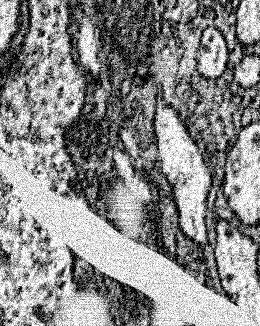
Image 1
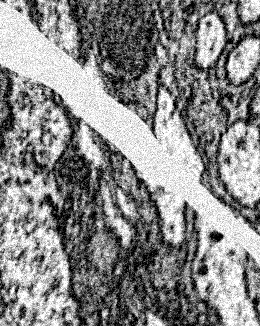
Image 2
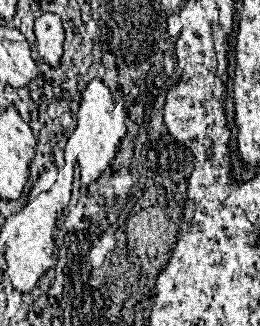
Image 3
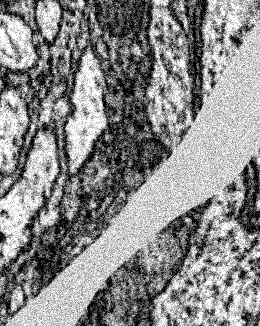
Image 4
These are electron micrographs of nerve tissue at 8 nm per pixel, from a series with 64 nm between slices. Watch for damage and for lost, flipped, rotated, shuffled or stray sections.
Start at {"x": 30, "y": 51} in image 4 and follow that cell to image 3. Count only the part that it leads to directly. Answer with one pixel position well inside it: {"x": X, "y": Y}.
{"x": 8, "y": 54}

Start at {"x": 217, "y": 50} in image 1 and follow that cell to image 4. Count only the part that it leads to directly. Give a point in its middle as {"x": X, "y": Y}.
{"x": 49, "y": 15}

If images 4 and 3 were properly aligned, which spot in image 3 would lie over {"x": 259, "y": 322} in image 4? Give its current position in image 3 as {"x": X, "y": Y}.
{"x": 258, "y": 309}

